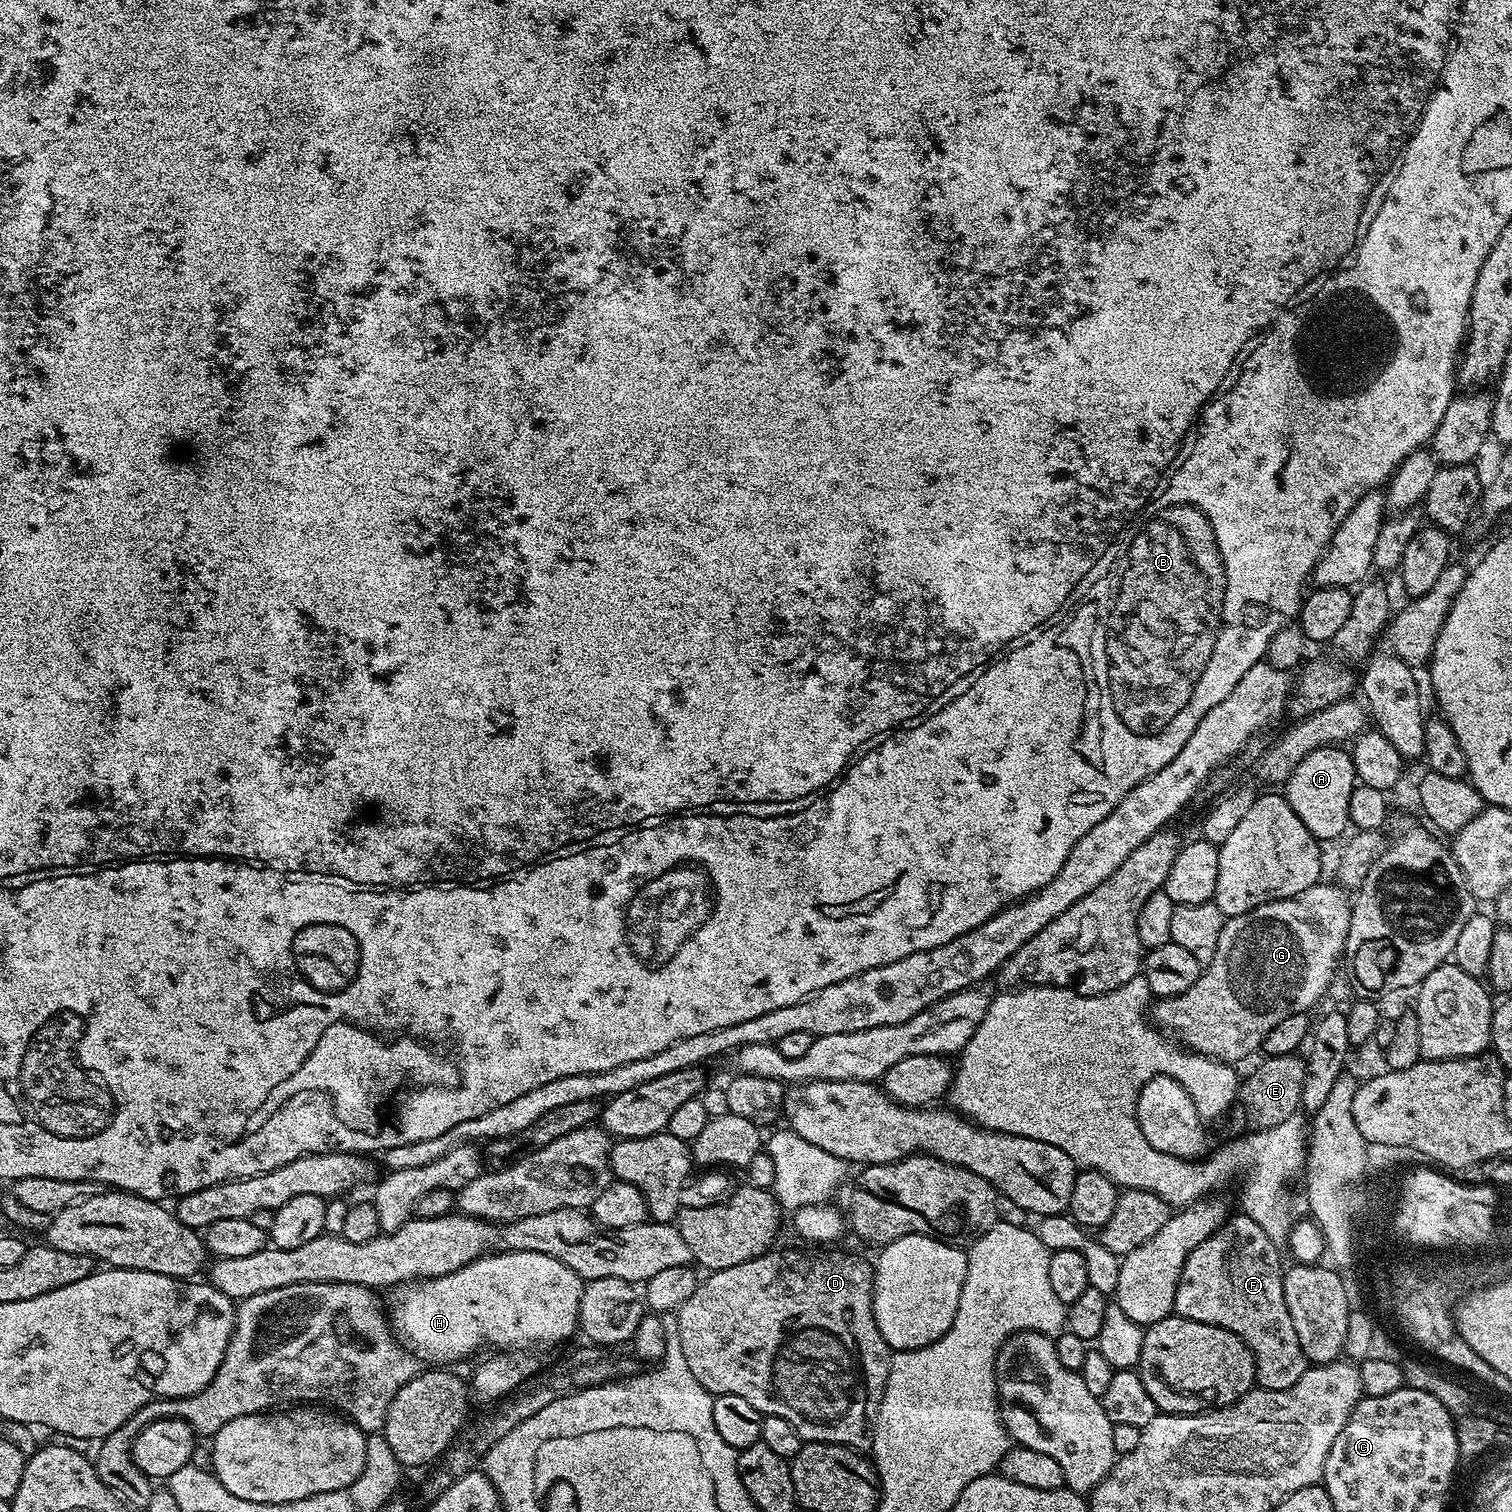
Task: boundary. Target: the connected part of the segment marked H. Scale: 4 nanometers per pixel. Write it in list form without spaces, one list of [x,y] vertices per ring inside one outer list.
[[[498,1252],[459,1268],[449,1276],[409,1283],[400,1296],[395,1323],[399,1335],[425,1361],[460,1360],[470,1355],[483,1340],[497,1344],[500,1350],[536,1344],[539,1340],[556,1344],[577,1331],[581,1287],[579,1274],[546,1254]]]

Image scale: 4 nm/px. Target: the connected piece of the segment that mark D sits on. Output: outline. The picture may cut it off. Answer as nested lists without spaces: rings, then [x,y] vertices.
[[[788,1248],[785,1252],[776,1251],[769,1250],[738,1266],[708,1272],[705,1280],[703,1277],[697,1283],[694,1294],[690,1294],[690,1298],[686,1298],[686,1302],[675,1309],[677,1336],[681,1339],[681,1355],[686,1358],[686,1366],[690,1366],[690,1374],[694,1374],[694,1378],[698,1378],[698,1382],[702,1382],[702,1386],[713,1397],[738,1394],[738,1398],[746,1398],[746,1402],[750,1402],[750,1406],[754,1406],[754,1410],[758,1410],[761,1416],[786,1418],[786,1422],[790,1422],[790,1426],[798,1430],[801,1441],[809,1444],[841,1444],[857,1450],[867,1449],[890,1370],[890,1349],[878,1330],[878,1322],[872,1309],[873,1265],[869,1261],[867,1264],[860,1256],[847,1256],[844,1252],[799,1252],[796,1248]]]

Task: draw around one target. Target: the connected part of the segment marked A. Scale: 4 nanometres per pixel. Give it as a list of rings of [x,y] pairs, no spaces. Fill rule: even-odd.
[[[1329,746],[1306,754],[1306,758],[1302,758],[1298,766],[1294,766],[1282,785],[1284,799],[1288,801],[1294,814],[1302,818],[1302,826],[1306,826],[1306,830],[1310,830],[1310,834],[1320,842],[1336,840],[1350,828],[1350,794],[1358,781],[1351,751],[1344,749],[1343,752],[1342,749],[1340,746]]]

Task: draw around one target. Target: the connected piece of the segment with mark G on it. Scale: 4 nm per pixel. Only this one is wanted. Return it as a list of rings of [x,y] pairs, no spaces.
[[[1318,882],[1314,886],[1302,890],[1296,896],[1287,896],[1285,900],[1271,900],[1246,914],[1227,917],[1222,926],[1222,934],[1218,934],[1218,950],[1214,950],[1214,958],[1210,963],[1203,965],[1198,982],[1194,982],[1194,986],[1190,986],[1190,990],[1186,990],[1184,994],[1166,996],[1157,999],[1151,1005],[1150,1019],[1153,1025],[1165,1033],[1171,1034],[1183,1047],[1193,1052],[1201,1052],[1203,1056],[1212,1056],[1216,1060],[1237,1062],[1236,1060],[1246,1059],[1255,1048],[1257,1051],[1263,1045],[1266,1034],[1270,1034],[1270,1030],[1274,1030],[1274,1026],[1278,1026],[1278,1022],[1282,1022],[1282,1018],[1286,1018],[1289,1014],[1312,1010],[1312,1007],[1327,994],[1328,987],[1331,986],[1332,979],[1336,976],[1336,967],[1339,964],[1341,967],[1344,943],[1348,937],[1352,918],[1352,906],[1349,897],[1344,897],[1347,895],[1335,883],[1332,883],[1333,885],[1324,883]]]

